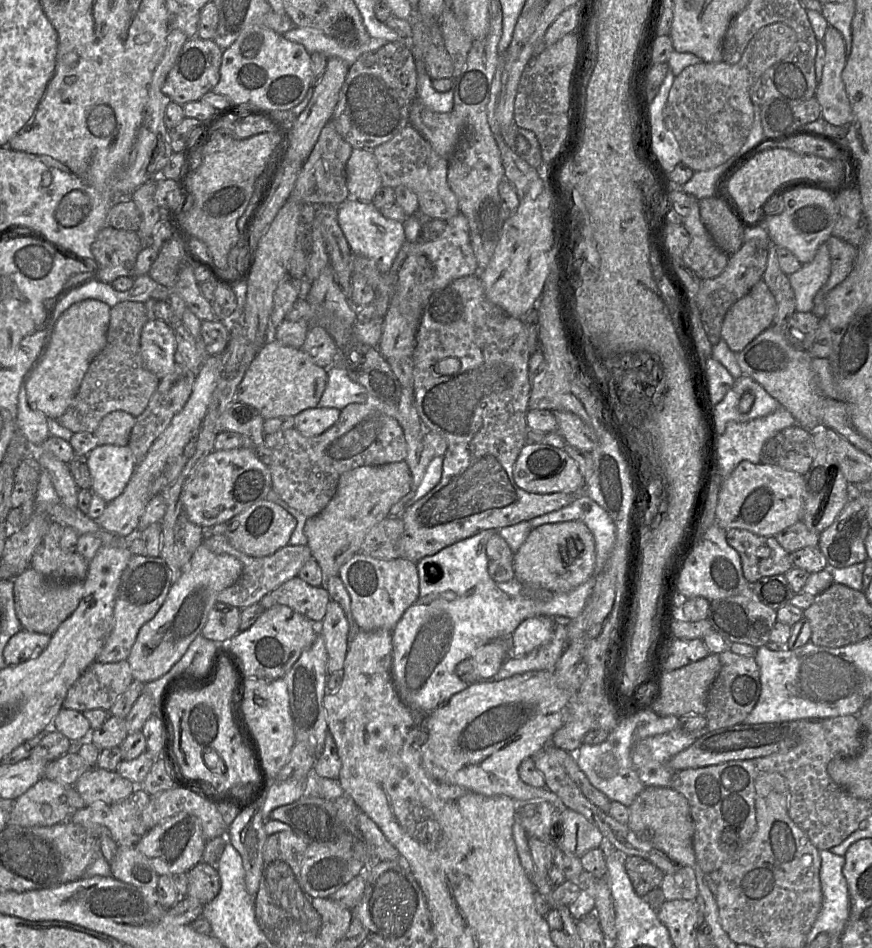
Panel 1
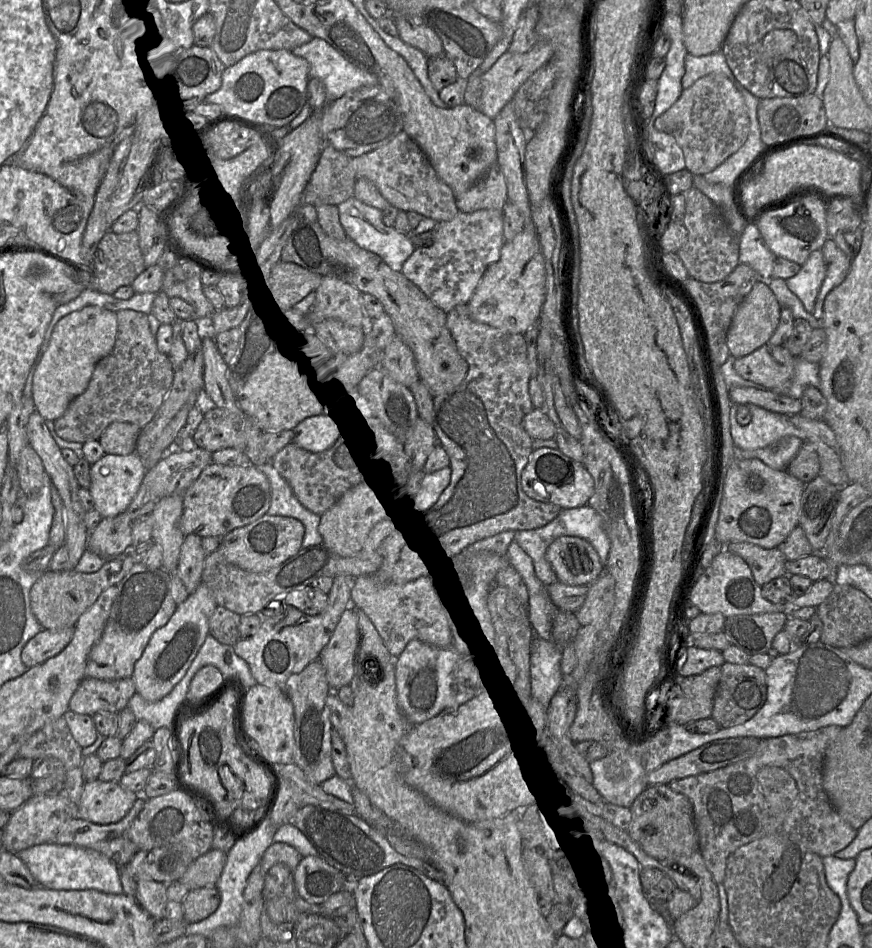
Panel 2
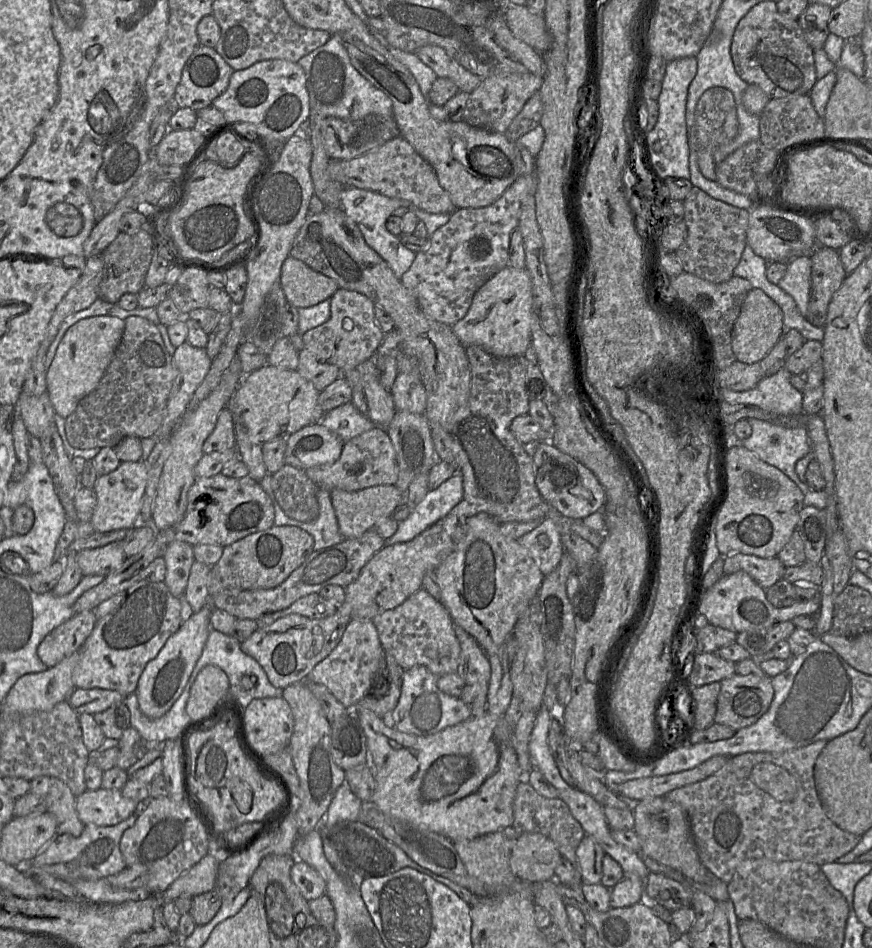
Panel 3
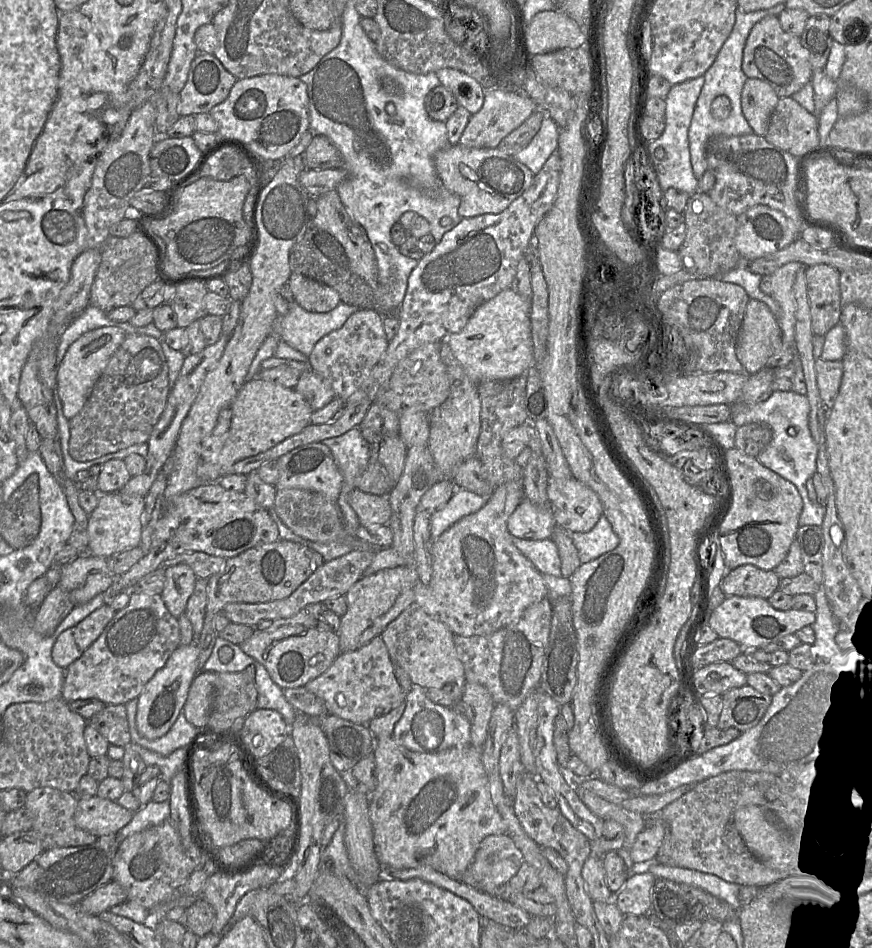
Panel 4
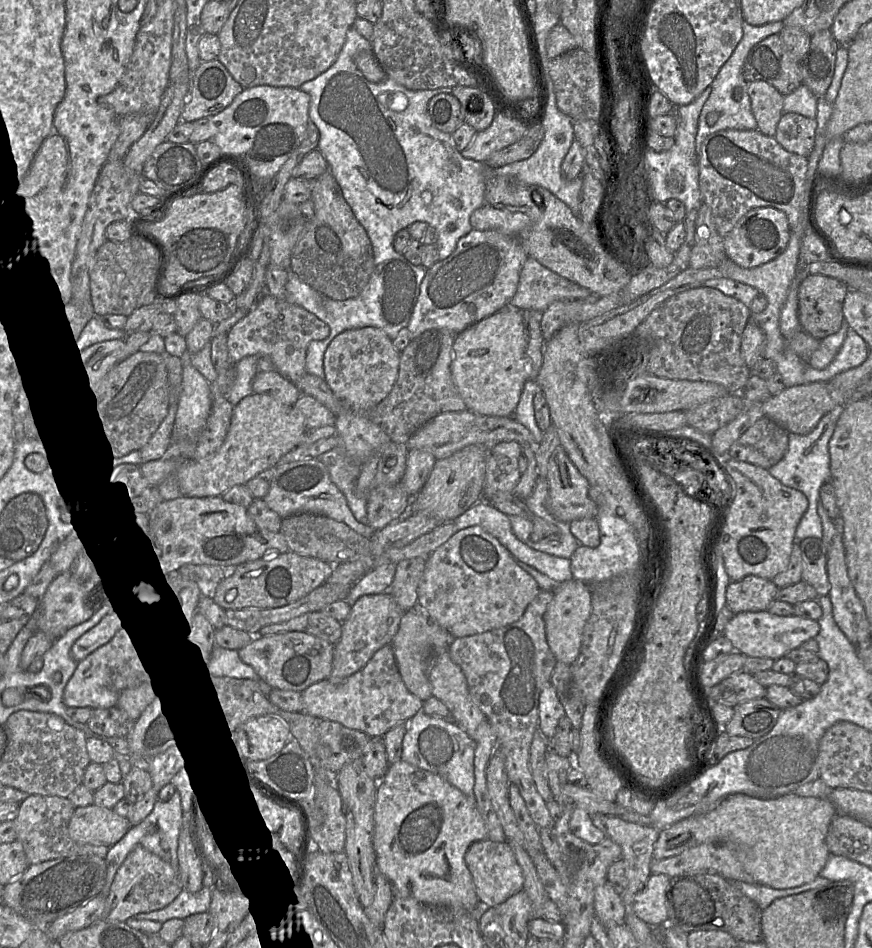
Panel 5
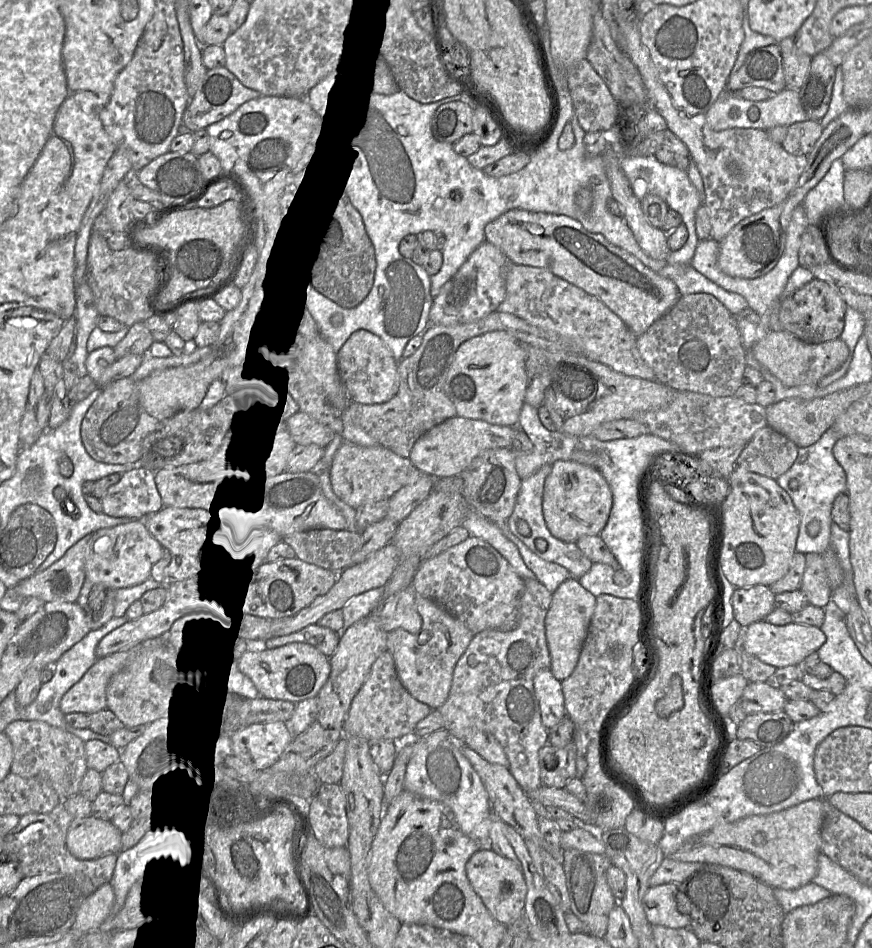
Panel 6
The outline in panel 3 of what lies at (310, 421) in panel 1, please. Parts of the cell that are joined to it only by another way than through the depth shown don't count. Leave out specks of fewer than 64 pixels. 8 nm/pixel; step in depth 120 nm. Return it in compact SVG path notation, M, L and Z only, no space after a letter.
M322 423L307 425L287 439L285 464L303 471L336 462L344 445L342 439Z

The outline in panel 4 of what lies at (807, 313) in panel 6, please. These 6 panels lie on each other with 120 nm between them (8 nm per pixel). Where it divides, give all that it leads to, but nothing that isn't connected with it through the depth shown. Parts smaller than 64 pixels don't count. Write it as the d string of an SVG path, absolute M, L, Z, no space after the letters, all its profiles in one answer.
M825 264L806 268L811 328L814 335L825 336L839 324L841 316L840 272Z

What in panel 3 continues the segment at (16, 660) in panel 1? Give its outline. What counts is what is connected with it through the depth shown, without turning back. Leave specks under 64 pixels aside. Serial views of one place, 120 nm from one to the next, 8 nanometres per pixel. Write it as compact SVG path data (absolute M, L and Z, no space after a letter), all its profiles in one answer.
M93 610L75 613L41 641L37 648L39 658L47 667L53 667L79 651L92 633L97 620Z

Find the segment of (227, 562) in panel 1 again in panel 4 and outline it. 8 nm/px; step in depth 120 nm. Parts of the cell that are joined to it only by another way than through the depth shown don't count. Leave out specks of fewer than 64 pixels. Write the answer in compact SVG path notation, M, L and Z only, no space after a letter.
M196 642L180 645L165 666L145 684L137 697L136 727L145 738L154 740L164 736L177 720L187 699L189 687L198 673L199 649Z

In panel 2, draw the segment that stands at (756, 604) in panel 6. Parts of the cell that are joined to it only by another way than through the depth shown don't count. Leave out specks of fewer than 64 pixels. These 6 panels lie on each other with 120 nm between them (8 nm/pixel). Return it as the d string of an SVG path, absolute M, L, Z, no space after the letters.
M731 542L725 548L746 561L760 586L786 574L787 558L777 547L767 549L749 542Z

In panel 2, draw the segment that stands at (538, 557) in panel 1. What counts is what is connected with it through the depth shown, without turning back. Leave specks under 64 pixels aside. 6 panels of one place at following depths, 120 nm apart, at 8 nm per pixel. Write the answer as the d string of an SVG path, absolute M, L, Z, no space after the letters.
M561 536L547 548L546 559L558 581L571 585L590 585L604 572L594 547L576 536Z

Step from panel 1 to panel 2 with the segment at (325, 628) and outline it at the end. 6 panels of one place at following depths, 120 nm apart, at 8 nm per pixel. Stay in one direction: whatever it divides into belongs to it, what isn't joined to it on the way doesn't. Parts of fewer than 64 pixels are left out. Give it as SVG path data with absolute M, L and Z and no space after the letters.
M347 608L319 656L331 690L335 691L352 682L359 642L358 616L352 608Z

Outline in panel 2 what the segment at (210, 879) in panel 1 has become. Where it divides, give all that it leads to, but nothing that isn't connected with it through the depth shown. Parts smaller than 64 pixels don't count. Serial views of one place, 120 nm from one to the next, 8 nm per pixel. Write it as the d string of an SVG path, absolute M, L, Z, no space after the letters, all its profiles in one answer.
M216 886L189 890L182 902L184 921L196 923L213 914L220 904L220 894Z

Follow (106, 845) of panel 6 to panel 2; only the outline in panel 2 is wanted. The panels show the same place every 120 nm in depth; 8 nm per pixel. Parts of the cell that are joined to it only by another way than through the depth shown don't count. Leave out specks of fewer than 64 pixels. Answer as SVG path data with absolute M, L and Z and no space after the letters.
M99 779L86 781L77 807L77 817L95 824L112 824L122 820L134 805L136 793L125 789L120 783L103 782Z

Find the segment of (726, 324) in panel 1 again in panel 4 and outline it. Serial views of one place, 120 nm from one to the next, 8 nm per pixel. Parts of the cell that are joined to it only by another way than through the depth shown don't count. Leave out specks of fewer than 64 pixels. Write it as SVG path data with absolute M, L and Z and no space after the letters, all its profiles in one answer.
M750 299L736 338L738 360L748 374L754 374L781 346L781 329L776 317L764 302Z

